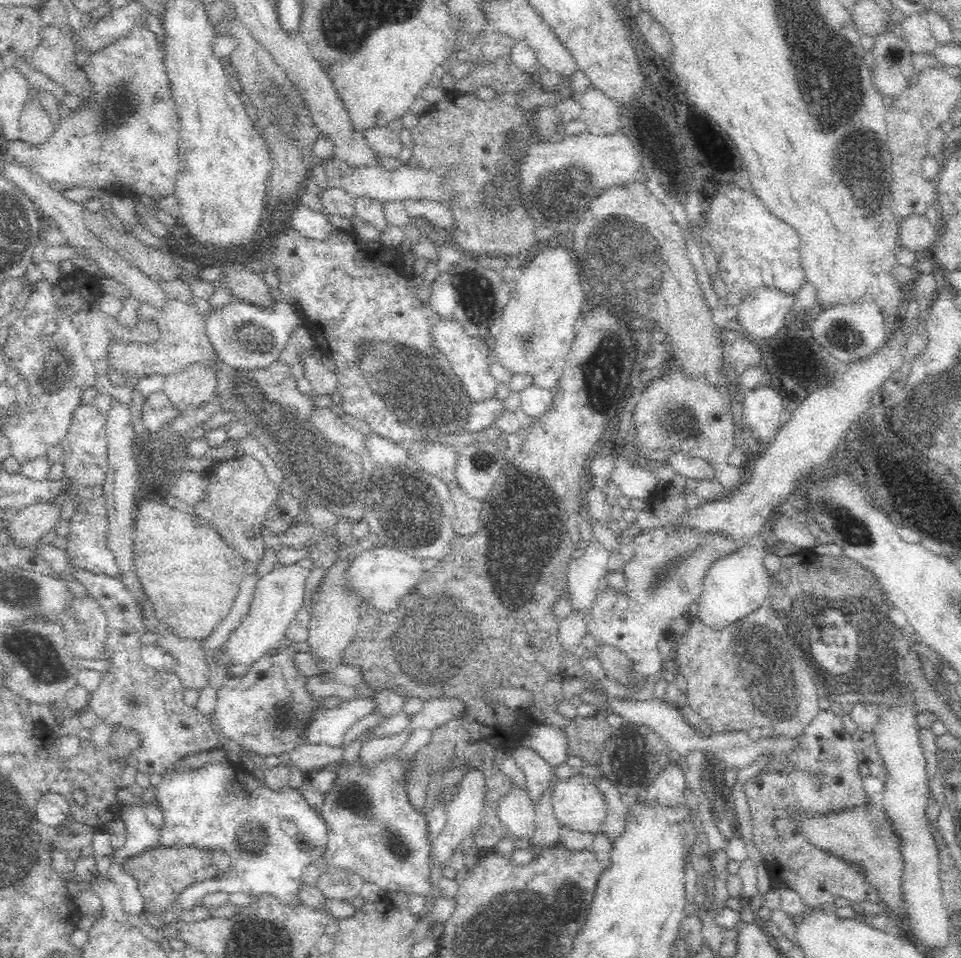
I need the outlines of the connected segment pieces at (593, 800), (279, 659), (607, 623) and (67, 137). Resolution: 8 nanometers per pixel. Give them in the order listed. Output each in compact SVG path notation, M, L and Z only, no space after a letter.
M576 774L573 777L562 779L552 787L552 792L553 814L563 828L593 835L602 831L607 816L606 804L602 793L590 783L588 778Z
M287 635L282 636L282 640L278 642L278 646L271 647L270 650L266 650L258 660L254 660L254 662L250 662L248 672L244 674L244 676L236 676L236 677L225 677L223 678L223 683L216 690L216 706L215 706L215 713L214 717L217 721L217 724L219 725L218 728L220 728L219 732L222 732L225 734L227 738L230 740L233 740L234 743L237 743L238 745L241 745L246 750L249 750L251 752L255 752L256 754L259 754L262 757L274 755L279 756L280 754L284 754L284 752L291 753L293 750L296 750L299 746L306 745L307 744L307 736L305 734L309 731L309 728L311 727L311 724L313 723L314 714L316 714L318 711L321 711L322 709L322 698L314 696L310 690L308 690L308 674L305 674L305 670L302 670L301 663L297 662L297 654L300 653L295 647L296 642L292 642L290 638L288 638Z
M671 525L643 532L633 541L635 555L625 563L622 571L627 582L625 592L617 593L607 586L601 595L596 595L590 602L585 610L585 620L587 632L596 643L611 642L620 647L634 659L636 670L650 677L662 673L666 665L660 650L646 648L656 648L656 642L662 636L660 632L681 616L690 600L700 598L702 578L710 562L734 550L740 542L726 538L698 538L688 534L678 538L678 535L672 534Z
M135 19L127 34L92 52L78 67L88 79L86 98L79 98L78 106L57 119L46 141L8 141L6 151L29 164L52 188L59 191L74 187L89 188L131 199L150 196L157 202L172 194L179 169L177 143L180 139L180 117L170 94L161 46L146 19Z

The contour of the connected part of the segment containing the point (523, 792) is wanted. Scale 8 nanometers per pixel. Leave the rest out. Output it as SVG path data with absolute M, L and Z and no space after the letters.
M515 784L507 793L501 796L496 813L509 833L513 833L517 839L530 840L535 830L535 808L531 802L529 790L524 784Z

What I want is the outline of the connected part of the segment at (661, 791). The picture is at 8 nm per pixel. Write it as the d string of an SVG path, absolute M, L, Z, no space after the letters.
M669 760L660 770L656 780L643 795L654 803L678 803L684 797L685 774L675 761Z

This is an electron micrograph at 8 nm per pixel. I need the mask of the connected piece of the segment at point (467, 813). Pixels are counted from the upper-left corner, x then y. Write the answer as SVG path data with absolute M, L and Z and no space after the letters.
M476 767L470 768L459 781L459 792L452 797L452 802L448 806L446 826L439 837L433 841L432 858L435 859L430 860L432 866L440 864L443 867L442 863L452 856L454 850L460 846L461 841L468 835L475 835L475 831L481 823L482 809L485 807L486 783L485 772Z

